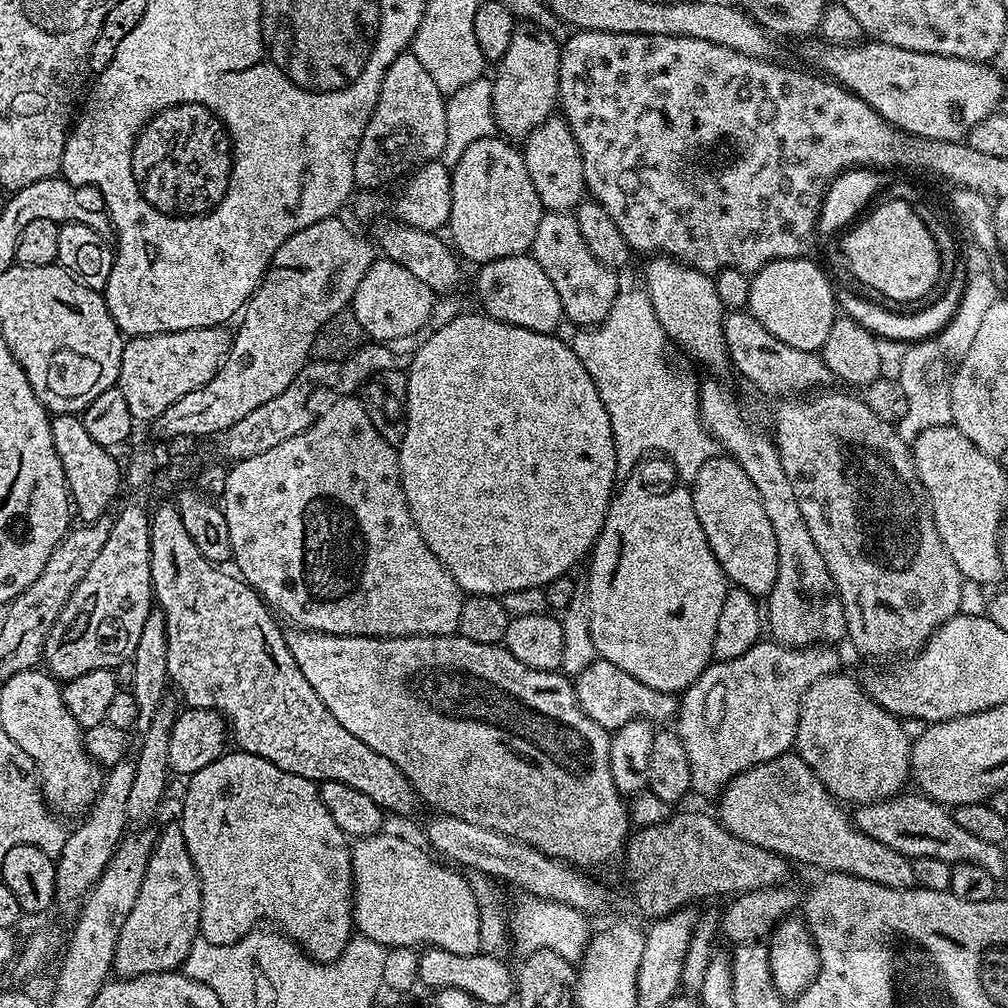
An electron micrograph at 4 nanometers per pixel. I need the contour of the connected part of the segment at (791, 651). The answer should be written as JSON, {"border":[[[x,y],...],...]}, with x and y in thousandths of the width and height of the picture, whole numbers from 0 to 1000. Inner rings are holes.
{"border":[[[762,635],[751,636],[750,640],[745,642],[739,649],[733,650],[727,655],[715,655],[707,657],[699,663],[698,668],[684,683],[679,684],[673,694],[673,705],[669,711],[669,725],[674,730],[677,740],[681,740],[681,752],[685,752],[685,776],[687,777],[687,786],[694,790],[713,791],[718,785],[719,780],[725,776],[733,766],[739,766],[756,756],[764,756],[768,752],[777,750],[789,739],[790,725],[792,724],[792,708],[794,707],[794,694],[800,688],[800,685],[812,673],[819,673],[830,666],[833,659],[833,651],[829,648],[828,642],[820,639],[806,639],[802,643],[780,643],[776,639],[771,639]]]}

